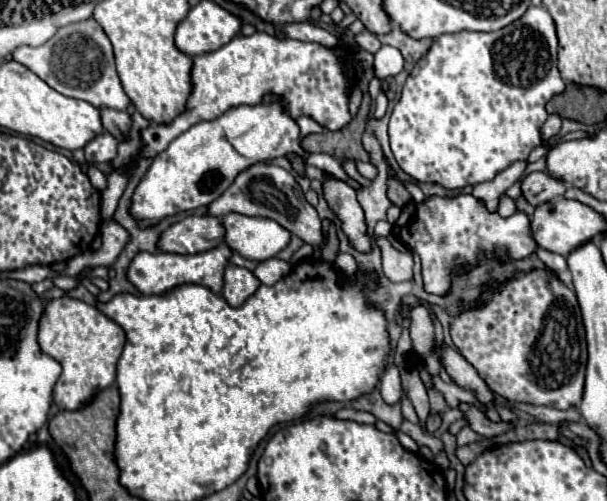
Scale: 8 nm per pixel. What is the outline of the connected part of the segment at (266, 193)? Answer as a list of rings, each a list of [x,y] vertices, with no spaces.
[[[269,163],[251,165],[249,169],[241,171],[237,175],[237,179],[231,183],[231,187],[207,207],[207,215],[213,215],[213,217],[223,217],[227,213],[241,213],[241,215],[249,215],[249,217],[267,217],[267,219],[277,221],[291,235],[295,235],[295,237],[303,239],[307,245],[311,245],[315,259],[319,257],[319,251],[325,245],[325,233],[323,233],[317,211],[305,201],[293,175],[277,165],[269,165]]]

